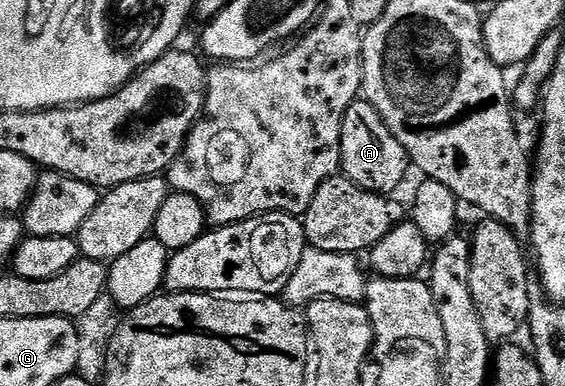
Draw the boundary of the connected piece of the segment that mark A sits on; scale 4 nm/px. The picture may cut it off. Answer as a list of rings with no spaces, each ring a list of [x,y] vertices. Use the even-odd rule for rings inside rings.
[[[353,102],[342,120],[340,168],[343,177],[350,179],[355,186],[389,196],[397,193],[396,189],[403,184],[404,177],[407,176],[408,170],[410,171],[408,154],[369,102]]]

